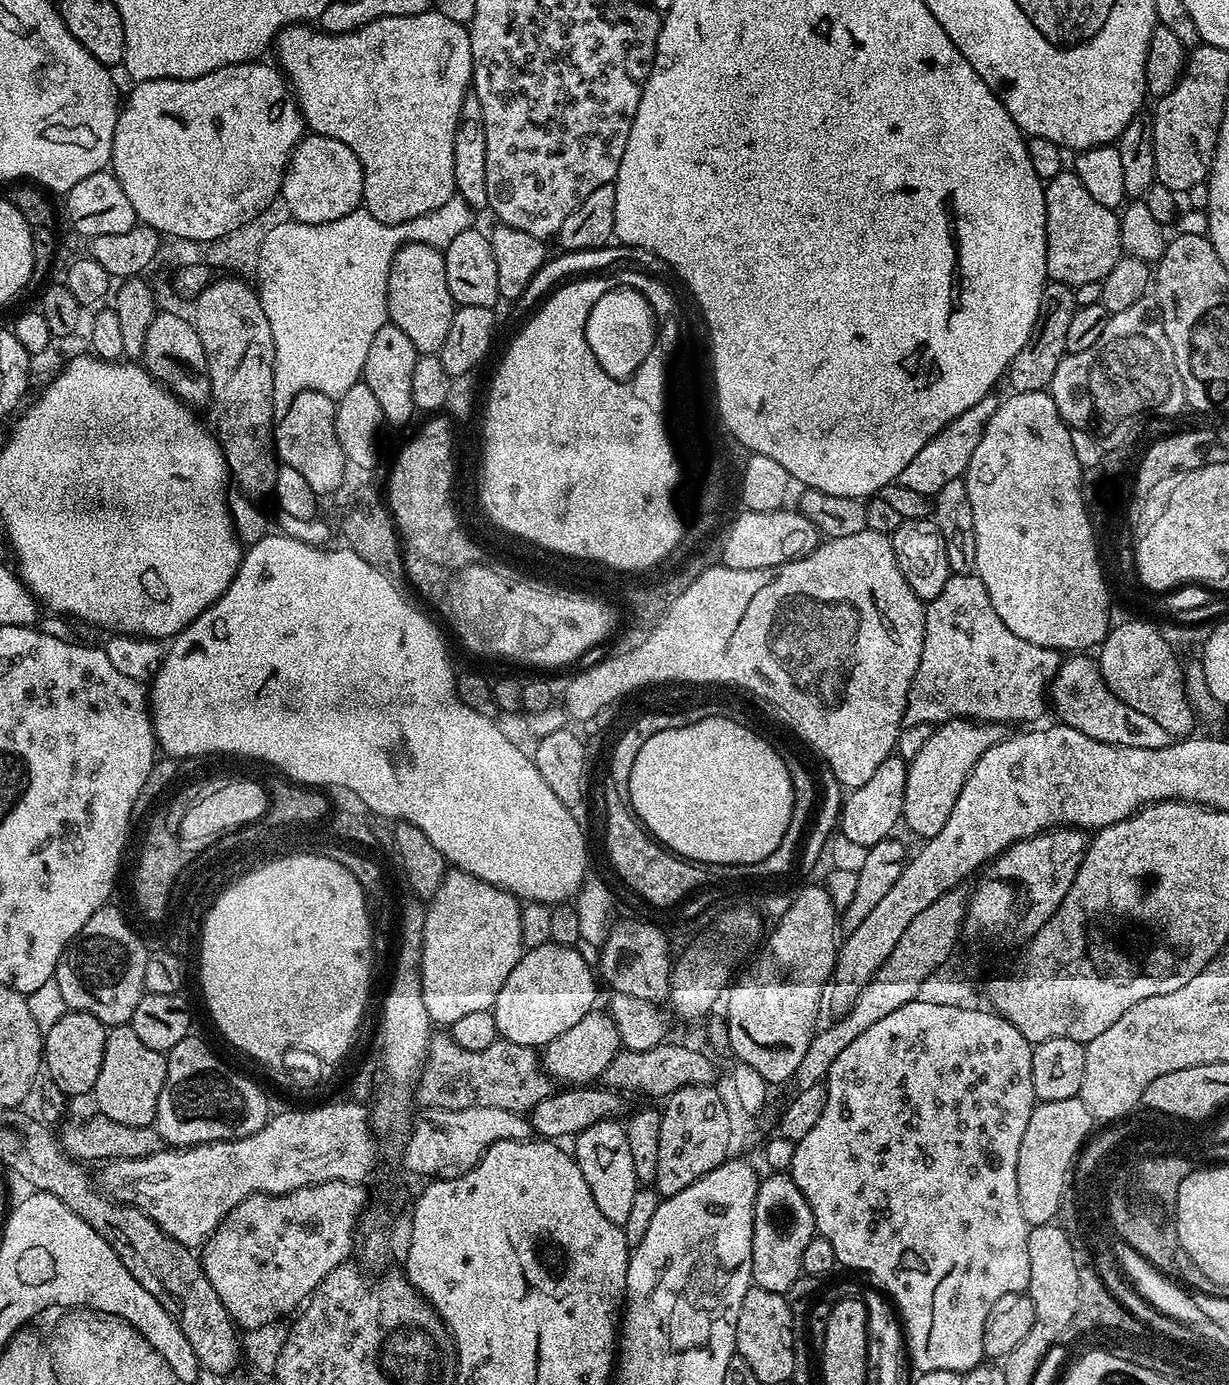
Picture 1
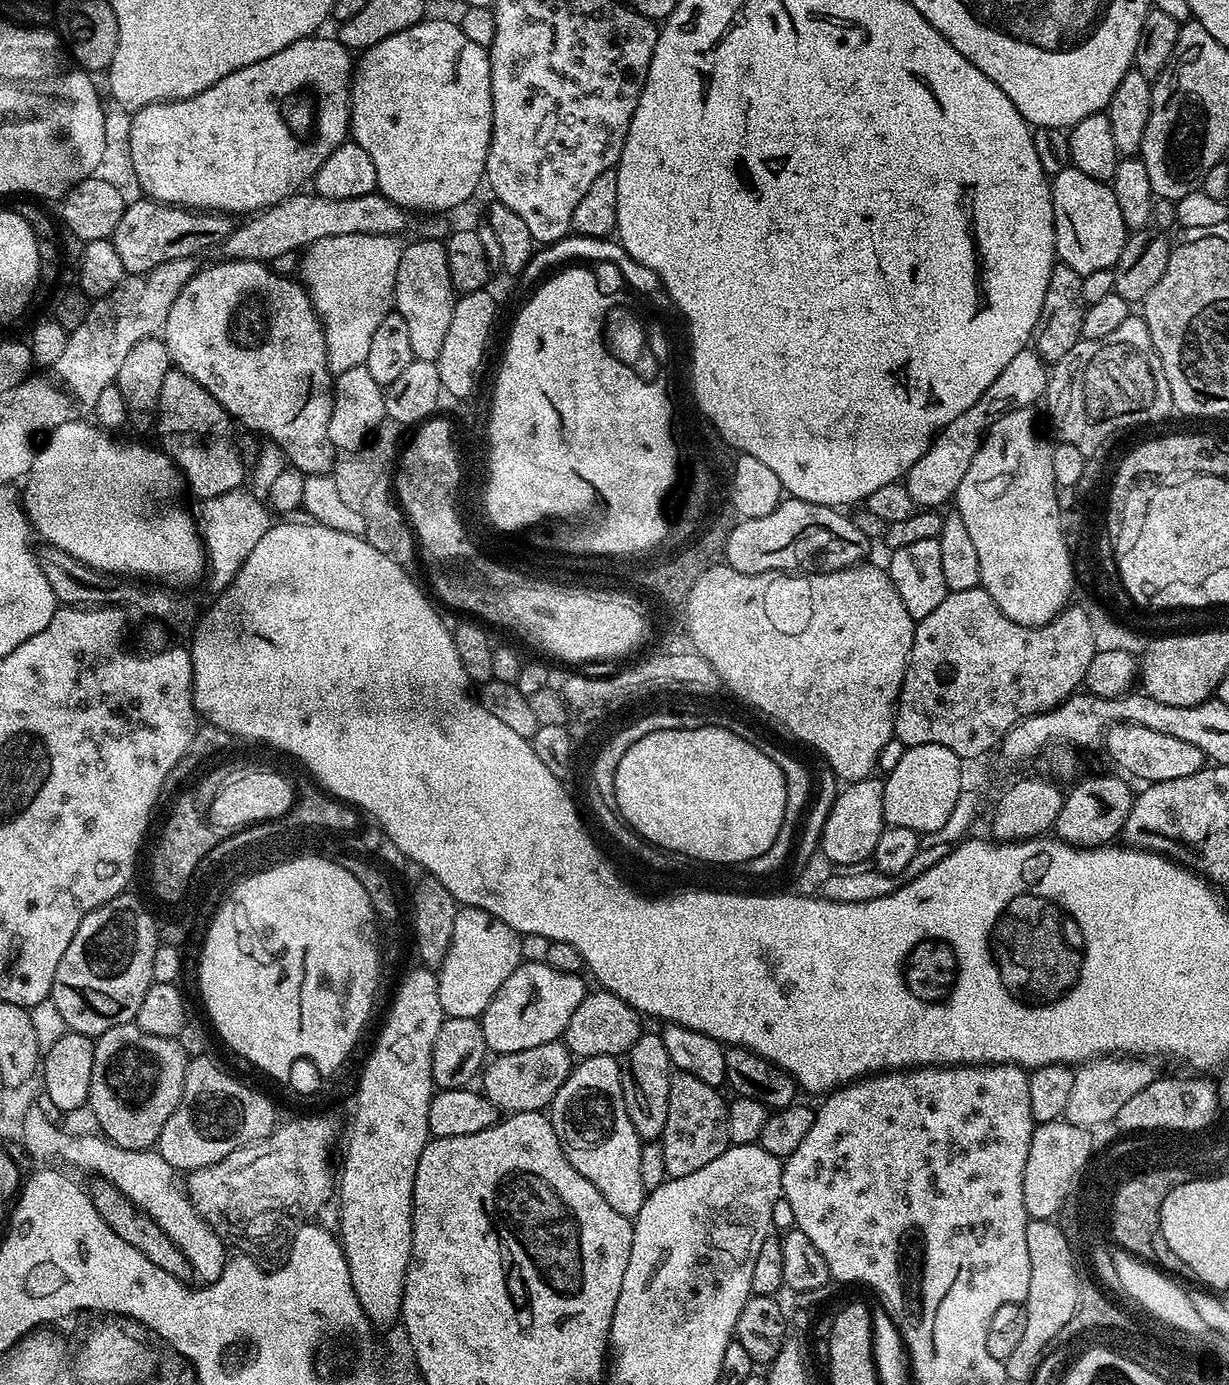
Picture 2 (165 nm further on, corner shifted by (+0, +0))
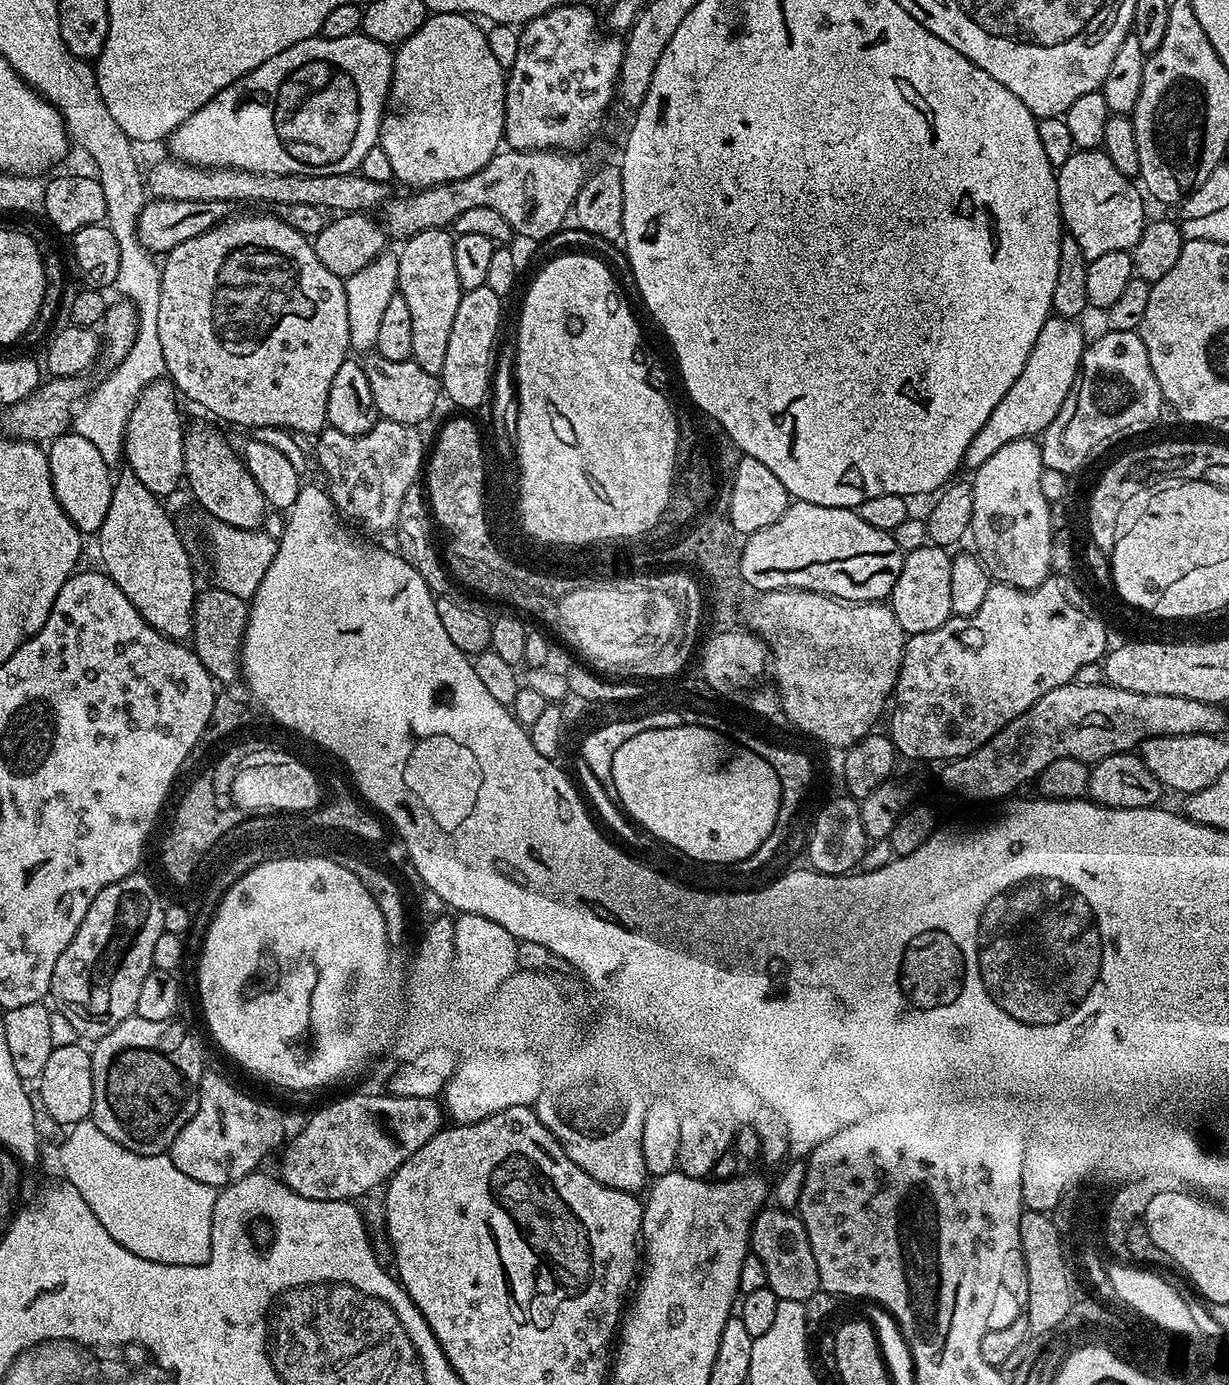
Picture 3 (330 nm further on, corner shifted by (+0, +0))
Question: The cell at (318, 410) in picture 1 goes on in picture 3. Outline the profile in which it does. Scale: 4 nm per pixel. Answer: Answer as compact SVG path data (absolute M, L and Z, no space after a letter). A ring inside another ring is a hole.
M238 216L225 220L223 224L214 226L208 232L198 234L198 238L182 242L182 246L174 246L174 250L170 250L163 257L164 262L162 260L160 268L158 335L159 341L162 342L167 379L175 384L177 393L185 401L197 400L210 415L217 416L228 424L237 424L238 427L249 430L278 428L292 434L319 434L324 431L328 422L326 402L330 398L330 382L334 382L338 366L342 366L342 362L350 356L351 338L345 281L338 274L330 274L330 270L322 266L318 254L314 254L312 240L294 230L294 226L286 223L281 216Z

